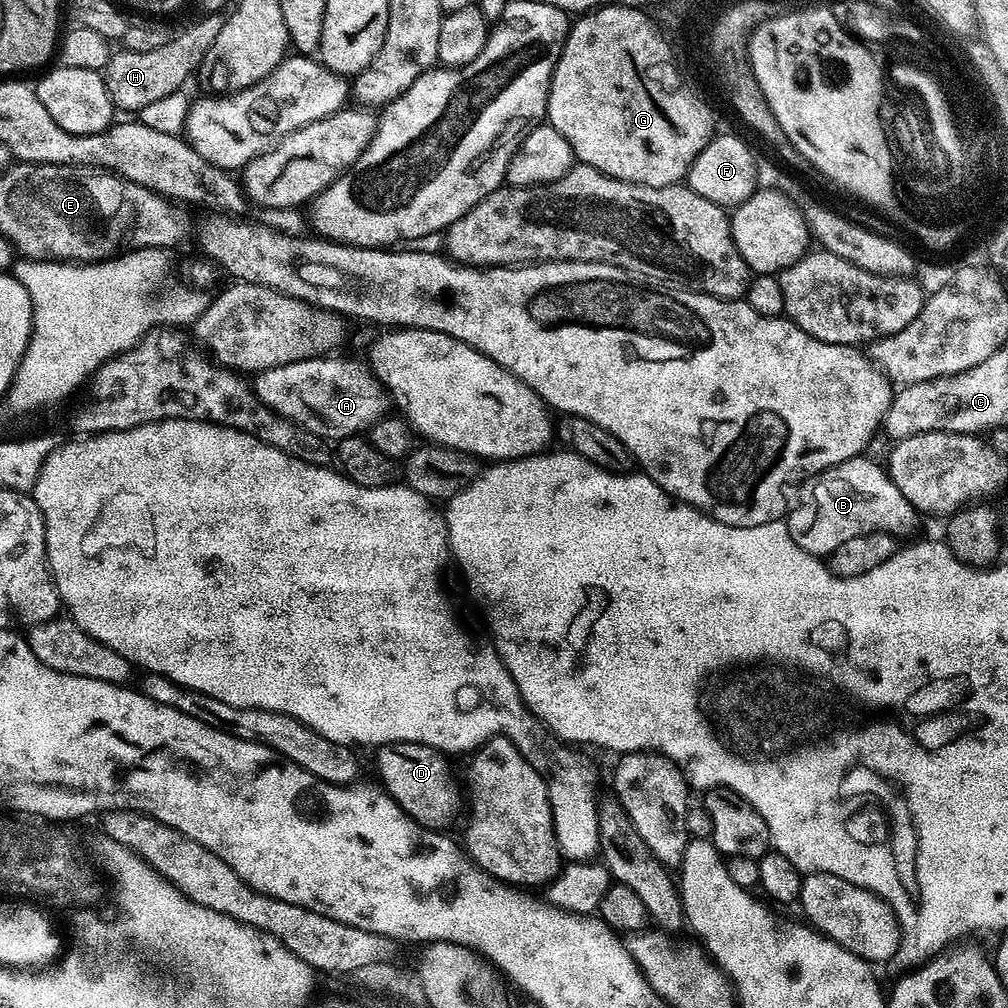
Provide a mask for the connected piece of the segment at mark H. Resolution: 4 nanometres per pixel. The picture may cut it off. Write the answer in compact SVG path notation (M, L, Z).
M208 14L201 24L193 26L189 32L181 36L169 39L158 50L142 50L130 52L127 50L113 51L108 59L108 66L102 75L108 96L113 105L124 112L139 114L142 106L150 106L158 98L166 98L166 94L174 94L174 90L184 88L187 80L197 75L198 69L204 63L210 46L214 46L214 39L218 38L218 30L222 30L224 16L220 14Z

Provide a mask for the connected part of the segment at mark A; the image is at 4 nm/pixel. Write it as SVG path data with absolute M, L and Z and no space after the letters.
M335 356L304 359L262 370L254 380L256 394L268 408L330 442L367 433L389 413L389 391L369 363Z

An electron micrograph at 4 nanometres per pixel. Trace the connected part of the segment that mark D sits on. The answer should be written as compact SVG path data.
M398 742L381 744L375 749L379 783L414 818L421 828L448 830L456 820L456 776L448 765L449 757L425 744Z

